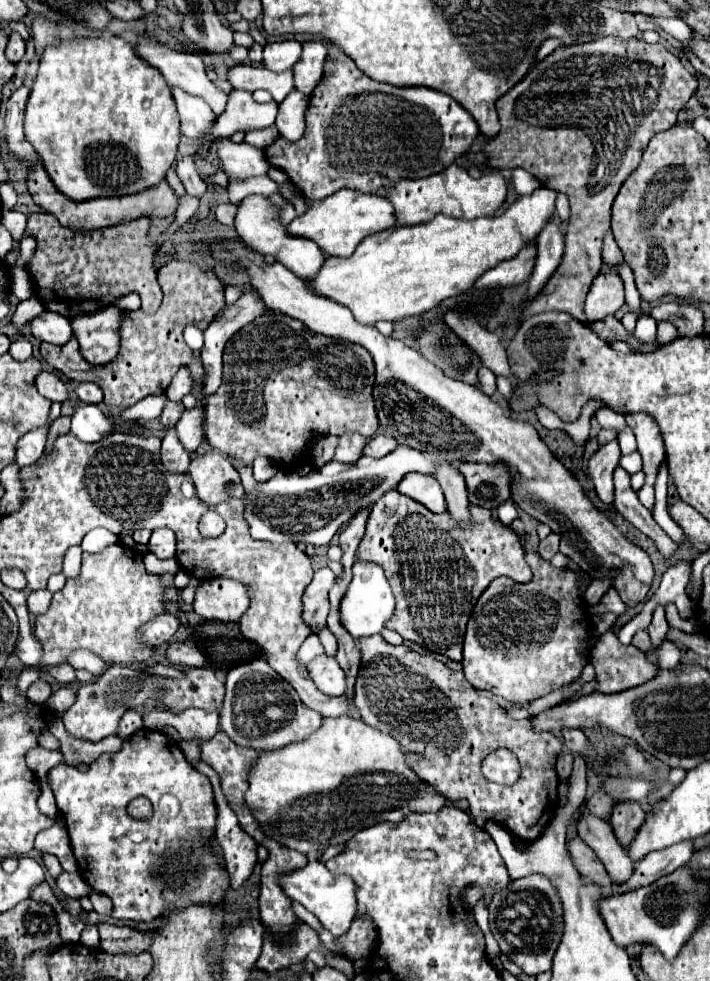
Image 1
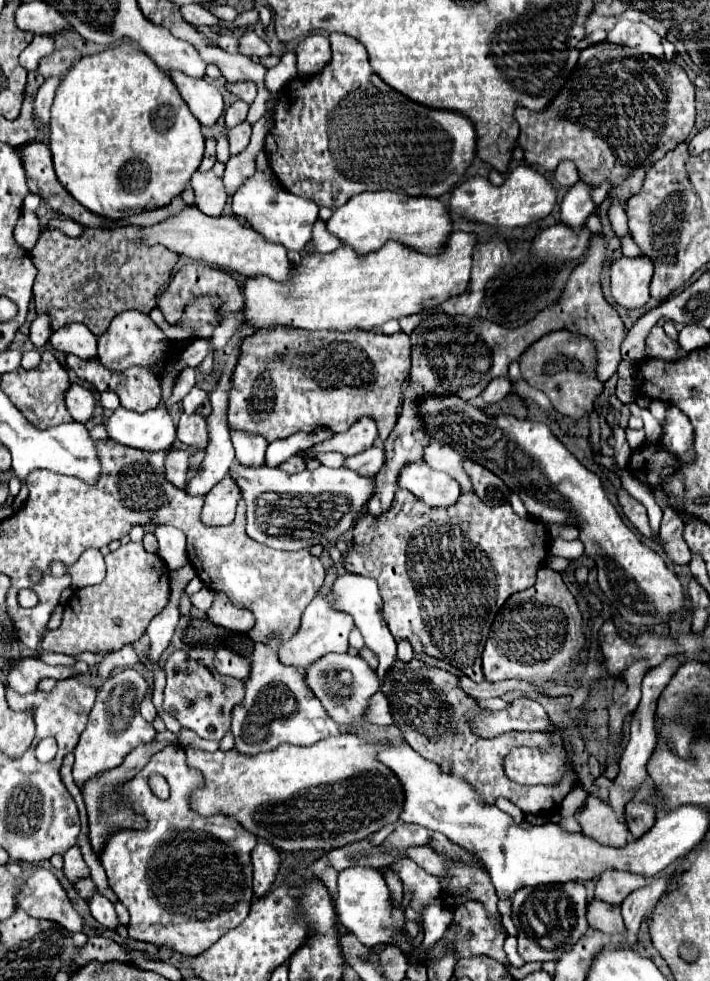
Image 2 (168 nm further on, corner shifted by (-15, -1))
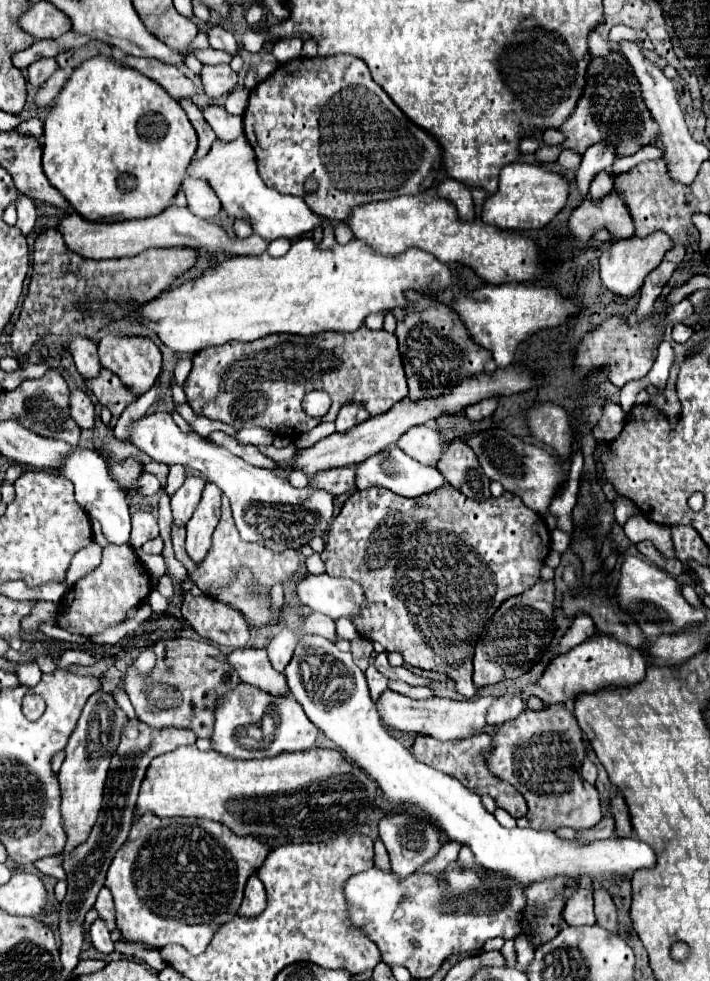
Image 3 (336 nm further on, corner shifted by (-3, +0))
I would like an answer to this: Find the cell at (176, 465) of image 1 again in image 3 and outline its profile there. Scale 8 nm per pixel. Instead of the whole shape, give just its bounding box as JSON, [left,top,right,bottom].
[135,472,161,496]

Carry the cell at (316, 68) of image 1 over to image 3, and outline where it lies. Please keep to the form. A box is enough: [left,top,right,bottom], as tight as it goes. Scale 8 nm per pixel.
[271,46,303,62]

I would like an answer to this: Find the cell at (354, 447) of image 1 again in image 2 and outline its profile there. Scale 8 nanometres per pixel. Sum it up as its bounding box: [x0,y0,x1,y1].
[304,417,377,463]

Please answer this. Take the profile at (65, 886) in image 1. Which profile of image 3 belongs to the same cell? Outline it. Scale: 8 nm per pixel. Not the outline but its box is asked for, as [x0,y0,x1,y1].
[91,916,113,954]

